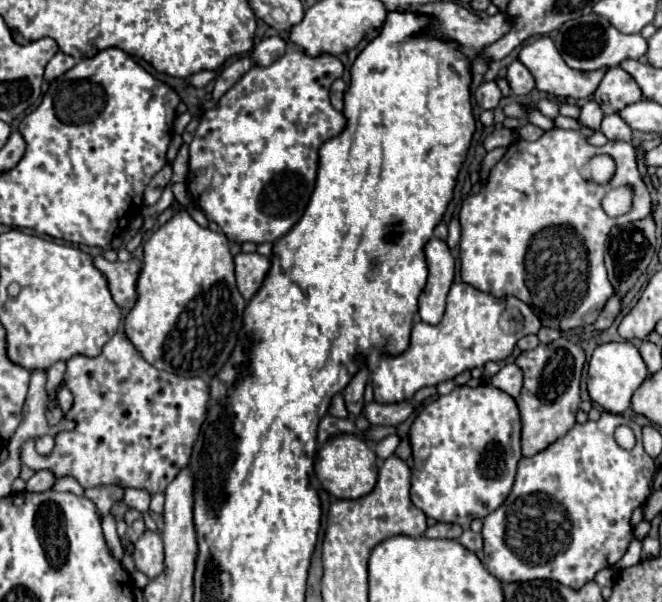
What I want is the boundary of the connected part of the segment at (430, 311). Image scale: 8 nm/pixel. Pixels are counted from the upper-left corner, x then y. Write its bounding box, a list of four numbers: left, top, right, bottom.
[418,237,454,325]

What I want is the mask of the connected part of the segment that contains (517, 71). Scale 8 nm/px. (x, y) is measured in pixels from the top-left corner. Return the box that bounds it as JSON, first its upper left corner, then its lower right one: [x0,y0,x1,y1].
[506,61,534,95]

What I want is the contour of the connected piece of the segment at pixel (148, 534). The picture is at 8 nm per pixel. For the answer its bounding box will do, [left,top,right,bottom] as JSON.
[134,529,164,579]

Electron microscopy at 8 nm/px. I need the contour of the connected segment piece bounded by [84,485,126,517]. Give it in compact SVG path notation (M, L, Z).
M98 485L98 487L86 489L84 495L96 503L98 513L104 517L104 515L112 509L112 505L114 505L118 499L122 499L124 491L126 491L126 489L124 489L122 485Z

